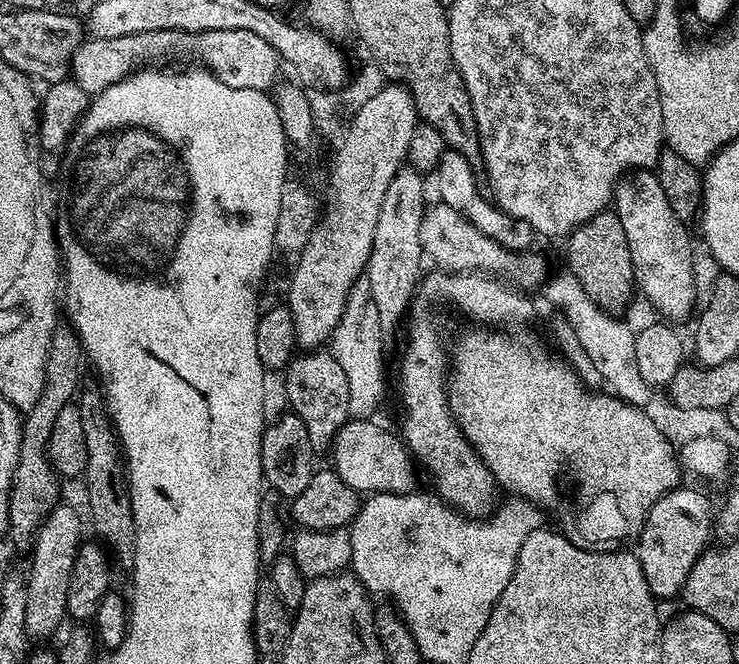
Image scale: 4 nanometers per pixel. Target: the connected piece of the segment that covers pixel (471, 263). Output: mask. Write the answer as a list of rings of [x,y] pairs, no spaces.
[[[437,202],[433,208],[431,205],[421,218],[421,246],[423,255],[429,261],[432,259],[437,269],[445,272],[487,274],[521,290],[539,289],[550,276],[548,264],[542,257],[534,256],[536,254],[532,252],[507,252],[486,234],[482,234],[482,230],[470,223],[457,208],[443,202]]]

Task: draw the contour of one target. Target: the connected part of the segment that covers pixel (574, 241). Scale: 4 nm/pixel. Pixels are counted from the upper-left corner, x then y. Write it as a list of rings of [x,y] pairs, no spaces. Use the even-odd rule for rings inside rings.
[[[605,210],[599,212],[594,218],[578,225],[573,232],[566,237],[568,243],[567,271],[572,272],[574,278],[578,278],[584,291],[598,307],[609,314],[616,314],[619,308],[624,308],[634,296],[634,266],[630,262],[630,242],[626,242],[626,233],[622,230],[622,222],[616,217],[615,211]]]

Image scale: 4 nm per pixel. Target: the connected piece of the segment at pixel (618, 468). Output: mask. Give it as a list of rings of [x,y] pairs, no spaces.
[[[480,326],[475,329],[477,332],[468,332],[456,344],[456,353],[450,356],[450,371],[446,376],[446,387],[448,389],[448,408],[452,412],[452,417],[459,426],[464,437],[470,442],[477,454],[482,458],[482,462],[490,470],[492,477],[500,485],[512,492],[513,497],[529,500],[531,504],[547,510],[556,500],[560,488],[556,485],[556,479],[560,476],[560,471],[568,467],[576,475],[576,484],[580,489],[576,492],[576,504],[580,509],[572,516],[572,521],[565,528],[562,528],[563,535],[567,536],[574,546],[578,546],[587,552],[614,552],[629,540],[635,541],[640,535],[646,514],[650,514],[650,506],[658,502],[668,492],[681,487],[682,469],[678,459],[678,452],[674,445],[654,424],[644,412],[643,407],[636,407],[620,400],[613,394],[605,394],[603,391],[593,391],[580,380],[578,374],[572,369],[571,365],[565,362],[559,355],[547,352],[544,348],[539,348],[528,336],[511,336],[508,330],[489,330],[487,327]]]

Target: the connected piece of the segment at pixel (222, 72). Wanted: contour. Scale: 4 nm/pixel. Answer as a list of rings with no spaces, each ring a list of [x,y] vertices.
[[[249,30],[142,32],[109,40],[85,39],[72,55],[70,79],[82,86],[84,92],[98,94],[133,75],[134,70],[141,66],[160,66],[163,60],[180,60],[183,56],[189,56],[192,59],[189,61],[199,62],[213,76],[226,82],[226,86],[259,92],[271,89],[277,83],[276,75],[282,68],[282,61],[274,46]]]

